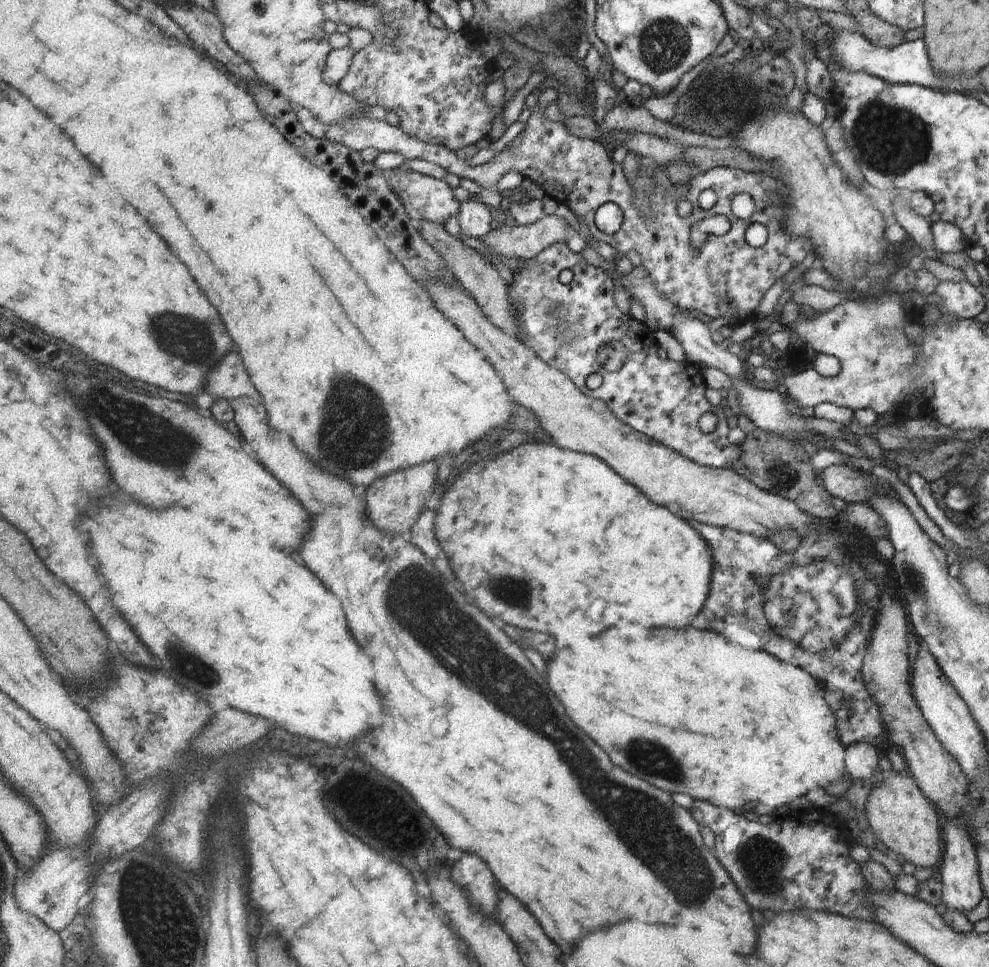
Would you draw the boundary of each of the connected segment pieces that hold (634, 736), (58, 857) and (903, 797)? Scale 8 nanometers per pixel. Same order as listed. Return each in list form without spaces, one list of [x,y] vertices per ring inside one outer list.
[[[625,624],[623,628],[611,628],[611,632],[603,632],[585,642],[585,646],[581,648],[581,652],[577,656],[573,656],[573,652],[569,648],[563,648],[557,652],[555,660],[549,662],[549,672],[547,672],[547,682],[549,686],[555,690],[555,694],[559,696],[559,700],[563,700],[563,704],[567,704],[567,712],[571,712],[571,720],[575,720],[575,724],[579,724],[579,728],[583,728],[583,732],[587,732],[591,736],[591,740],[599,740],[599,744],[603,744],[603,748],[607,748],[607,756],[611,756],[611,760],[615,760],[615,764],[619,764],[619,768],[627,768],[627,772],[631,772],[633,776],[639,776],[641,780],[645,780],[647,784],[661,788],[663,792],[683,792],[687,796],[691,796],[693,800],[701,800],[701,802],[709,802],[711,806],[717,808],[727,808],[729,812],[733,810],[741,810],[741,806],[745,802],[757,802],[769,810],[779,808],[789,804],[791,800],[811,792],[817,788],[819,782],[819,790],[827,790],[827,786],[835,780],[847,780],[847,768],[845,768],[845,744],[841,746],[839,740],[839,732],[835,728],[835,710],[829,710],[831,706],[827,706],[827,698],[825,698],[825,690],[821,686],[821,682],[817,682],[813,676],[809,676],[807,672],[803,672],[797,666],[791,666],[787,662],[781,662],[779,658],[763,652],[763,650],[737,650],[733,646],[729,646],[719,634],[715,632],[699,632],[693,628],[687,630],[645,630],[643,636],[643,628],[635,626],[635,624]]]
[[[55,848],[53,854],[39,860],[31,870],[19,878],[15,890],[15,898],[19,902],[19,910],[27,916],[35,916],[47,928],[55,932],[63,932],[79,912],[83,912],[91,904],[91,872],[87,872],[87,854],[77,850],[61,850]]]
[[[889,772],[887,780],[869,792],[863,810],[869,828],[875,832],[879,842],[885,844],[885,848],[895,854],[897,860],[913,866],[915,870],[917,868],[931,872],[939,870],[945,848],[941,824],[943,818],[939,816],[935,806],[919,792],[913,778]]]

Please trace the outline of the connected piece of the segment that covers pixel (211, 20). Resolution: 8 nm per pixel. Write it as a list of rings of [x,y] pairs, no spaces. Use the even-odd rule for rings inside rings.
[[[167,6],[165,8],[167,14],[171,14],[171,18],[183,26],[183,30],[187,30],[187,34],[191,36],[191,40],[195,40],[201,48],[209,50],[211,56],[217,56],[217,60],[221,60],[235,76],[245,78],[245,80],[255,80],[257,74],[251,68],[251,62],[247,62],[247,58],[243,58],[239,52],[235,52],[231,48],[231,44],[227,42],[227,34],[223,28],[223,22],[219,20],[217,14],[207,12],[199,6]]]

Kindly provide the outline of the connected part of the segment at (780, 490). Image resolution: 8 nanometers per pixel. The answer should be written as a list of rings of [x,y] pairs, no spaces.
[[[753,428],[743,444],[743,458],[733,464],[733,470],[745,478],[747,482],[755,484],[759,490],[779,494],[781,498],[787,498],[789,502],[795,504],[795,508],[807,516],[817,516],[817,518],[833,518],[837,520],[839,512],[831,506],[831,494],[827,492],[825,484],[817,484],[815,480],[815,470],[809,462],[807,452],[799,442],[789,442],[783,440],[771,432],[763,432],[759,428]]]

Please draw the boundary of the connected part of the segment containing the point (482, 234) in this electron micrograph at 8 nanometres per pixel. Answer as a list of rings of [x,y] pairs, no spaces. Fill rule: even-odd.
[[[465,202],[463,212],[459,214],[459,224],[461,224],[461,234],[467,240],[477,240],[485,242],[485,238],[493,232],[491,222],[495,220],[495,210],[481,202]]]

